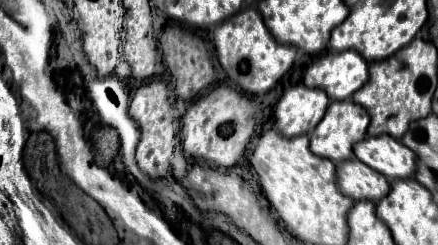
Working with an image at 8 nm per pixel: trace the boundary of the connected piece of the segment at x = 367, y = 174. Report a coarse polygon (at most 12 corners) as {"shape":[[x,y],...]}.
{"shape":[[357,158],[337,164],[339,190],[355,202],[379,202],[387,178]]}

